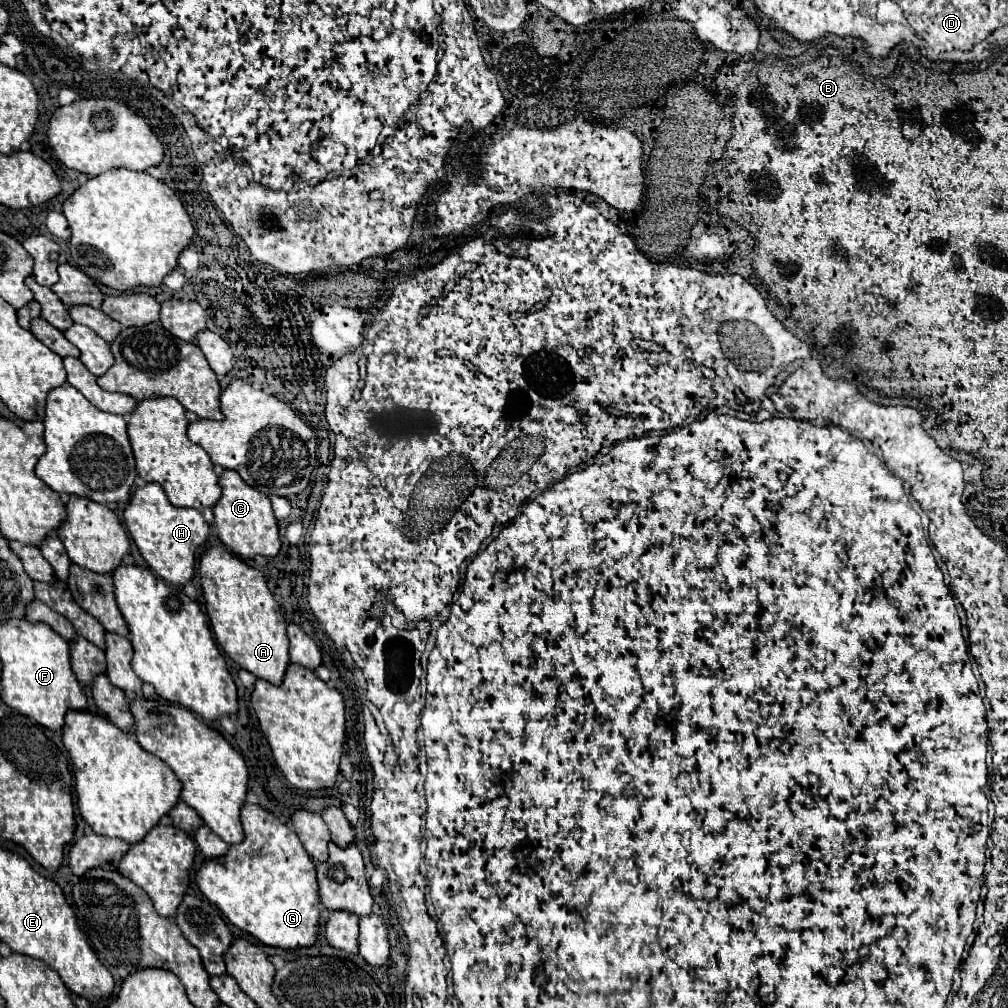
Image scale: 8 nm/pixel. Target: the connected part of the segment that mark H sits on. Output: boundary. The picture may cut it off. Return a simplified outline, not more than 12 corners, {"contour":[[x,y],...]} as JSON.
{"contour":[[158,483],[132,493],[124,523],[168,585],[194,579],[210,537],[200,511],[174,507]]}

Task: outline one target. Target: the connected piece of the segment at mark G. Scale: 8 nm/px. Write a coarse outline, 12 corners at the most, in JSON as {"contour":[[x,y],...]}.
{"contour":[[246,803],[246,839],[196,883],[268,947],[312,947],[316,867],[298,835]]}

